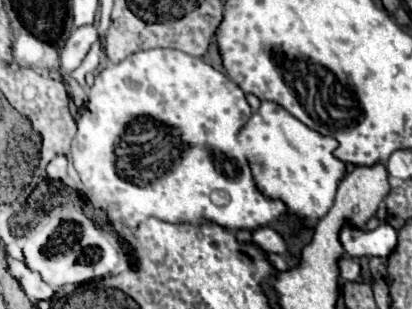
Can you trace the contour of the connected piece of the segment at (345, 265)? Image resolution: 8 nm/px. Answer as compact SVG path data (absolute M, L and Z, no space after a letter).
M342 256L342 258L338 260L338 270L340 270L342 280L350 280L350 282L356 280L356 282L362 282L358 260L354 260L354 258L350 258L350 256Z

